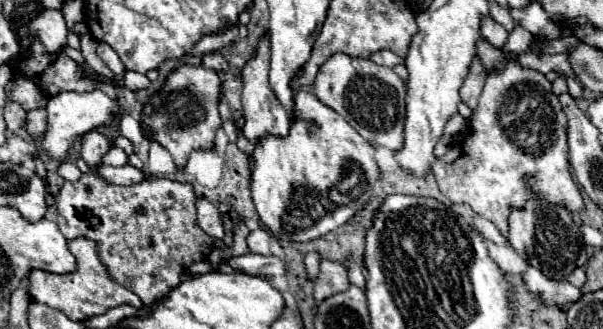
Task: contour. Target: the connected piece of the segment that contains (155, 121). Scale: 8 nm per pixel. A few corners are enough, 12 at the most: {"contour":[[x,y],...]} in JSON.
{"contour":[[183,64],[141,124],[183,168],[213,148],[221,76]]}

